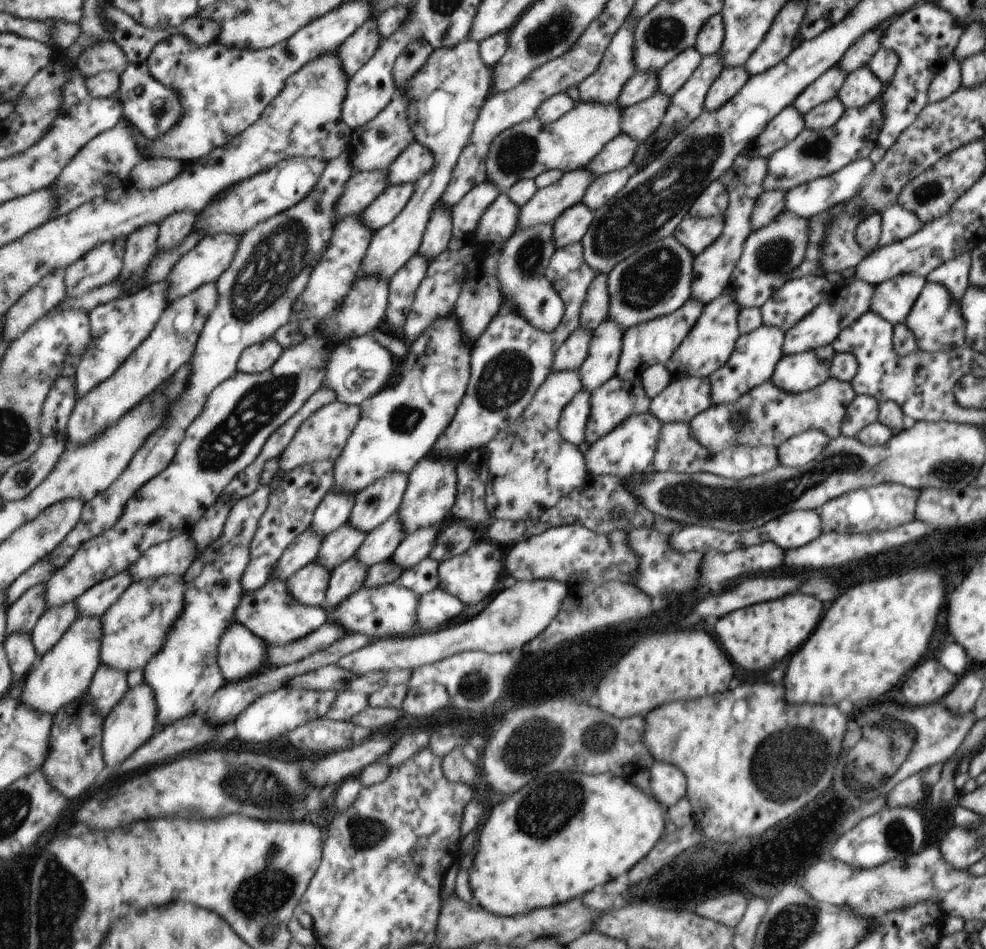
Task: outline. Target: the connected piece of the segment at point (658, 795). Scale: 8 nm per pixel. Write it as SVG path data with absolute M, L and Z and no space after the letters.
M653 762L649 773L651 796L668 811L686 796L686 780L678 768L666 762Z

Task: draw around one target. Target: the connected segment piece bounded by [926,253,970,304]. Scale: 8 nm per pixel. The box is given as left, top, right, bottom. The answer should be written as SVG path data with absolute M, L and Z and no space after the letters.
M968 253L953 257L946 263L941 263L934 271L926 276L926 282L946 285L955 302L960 304L963 294L968 287L968 270L970 256Z

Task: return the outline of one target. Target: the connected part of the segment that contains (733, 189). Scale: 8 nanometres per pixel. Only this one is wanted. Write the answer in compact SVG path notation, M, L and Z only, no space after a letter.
M743 153L737 156L734 165L719 178L729 192L729 206L724 212L722 234L707 248L703 248L703 252L693 256L693 282L690 284L690 298L706 304L717 299L725 291L727 283L733 277L734 267L741 258L745 240L752 231L752 212L765 190L764 181L767 175L767 157L751 157Z

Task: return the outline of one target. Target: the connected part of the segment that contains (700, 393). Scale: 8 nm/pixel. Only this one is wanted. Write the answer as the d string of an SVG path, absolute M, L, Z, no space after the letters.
M684 376L670 380L657 396L650 399L648 412L662 424L688 423L711 404L710 380Z

